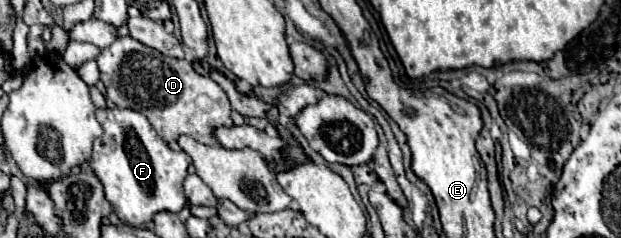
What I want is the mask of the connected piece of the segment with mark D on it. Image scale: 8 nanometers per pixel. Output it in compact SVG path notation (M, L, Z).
M118 37L110 47L106 47L96 57L96 63L100 67L100 79L106 87L108 99L114 101L118 107L128 107L128 109L134 109L134 111L146 115L150 119L150 123L154 125L154 129L158 131L158 135L166 143L176 141L178 135L190 135L200 143L216 145L216 139L212 137L214 127L218 127L218 125L228 125L230 127L232 125L232 119L230 119L232 109L230 109L226 93L210 77L198 75L186 59L166 57L166 55L138 43L132 37Z

